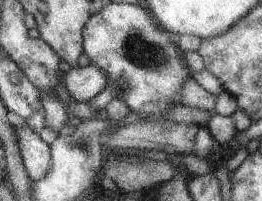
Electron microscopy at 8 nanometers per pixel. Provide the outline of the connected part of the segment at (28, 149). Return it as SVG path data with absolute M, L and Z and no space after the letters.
M25 122L16 126L23 164L31 181L43 178L50 167L50 146L41 137L25 127Z

